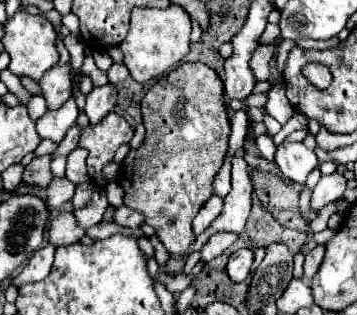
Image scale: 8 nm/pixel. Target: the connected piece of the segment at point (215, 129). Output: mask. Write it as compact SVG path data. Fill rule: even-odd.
M182 63L166 77L156 81L142 97L142 119L146 127L144 143L138 149L130 149L118 171L118 185L124 189L124 205L144 215L144 221L158 231L158 239L166 245L172 259L166 265L166 273L182 273L186 259L180 255L194 243L192 221L202 205L214 195L212 181L224 163L228 153L230 119L224 109L224 83L220 75L204 63Z

